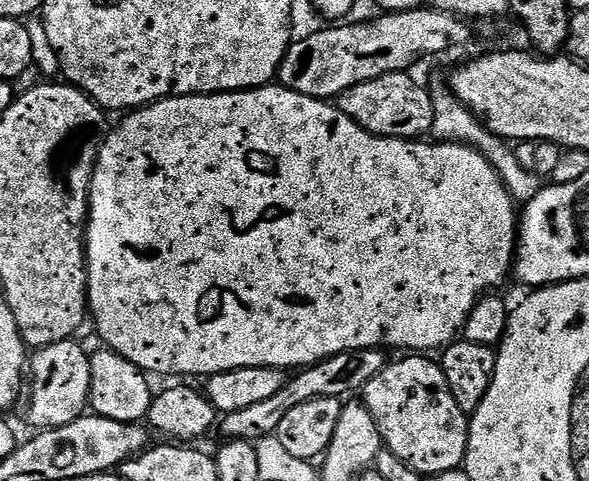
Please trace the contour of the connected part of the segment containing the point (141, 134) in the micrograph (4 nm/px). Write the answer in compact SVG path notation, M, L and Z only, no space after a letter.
M267 85L267 86L264 86L264 87L255 87L255 88L254 88L254 90L253 90L253 91L224 91L224 92L221 92L221 93L219 93L219 94L217 94L217 95L171 95L171 96L170 96L170 98L169 98L169 99L159 99L159 100L158 100L158 102L156 102L156 103L147 103L147 104L146 104L146 106L144 106L144 107L140 107L140 108L137 108L137 109L134 109L134 110L131 110L131 111L130 111L130 112L129 112L129 113L126 113L126 114L123 114L123 115L122 115L122 116L121 116L121 118L119 118L119 119L122 119L122 120L120 120L120 121L119 121L119 123L118 123L118 128L116 128L116 129L115 129L115 131L114 131L114 128L113 128L113 130L111 130L111 131L110 131L110 132L109 132L109 134L107 134L107 136L106 136L106 142L105 142L105 143L103 143L103 145L102 145L102 150L101 150L101 151L99 151L99 153L98 153L98 163L97 163L97 164L96 164L96 166L94 166L94 176L93 176L93 177L92 177L92 181L91 181L91 182L90 182L90 217L89 217L89 220L88 220L88 224L87 224L87 226L86 226L86 272L87 272L87 273L88 273L88 289L87 289L87 290L86 290L86 294L87 294L87 298L88 298L88 311L89 311L89 314L90 314L90 315L91 315L91 316L92 316L92 323L93 323L93 319L94 319L94 327L95 327L95 329L96 329L96 330L98 330L98 335L99 335L99 337L100 337L100 338L102 338L102 339L103 339L103 341L104 341L104 342L106 342L106 343L103 343L103 344L105 344L105 346L106 346L106 347L107 347L107 348L109 348L109 350L111 350L111 351L114 351L114 352L116 352L116 354L118 354L118 355L119 355L119 356L120 356L120 357L124 357L124 358L125 358L125 359L127 359L127 360L128 360L128 361L132 361L132 365L136 365L136 366L137 366L137 367L138 367L138 368L140 368L140 370L142 370L142 371L145 371L145 372L147 372L147 373L149 373L149 374L150 374L150 375L151 375L151 376L154 376L154 375L202 375L202 376L201 376L201 377L209 377L209 376L211 376L211 375L219 375L219 373L221 373L221 372L222 372L222 371L231 371L231 370L232 370L232 369L240 369L240 368L241 368L241 367L281 367L281 368L283 368L283 369L291 369L291 368L290 368L290 367L294 367L294 368L293 368L293 369L305 369L305 368L307 368L307 367L309 367L309 366L311 366L311 365L313 365L313 364L315 364L315 363L321 363L321 362L322 362L322 360L323 360L323 359L330 359L330 358L331 358L331 357L332 357L332 356L334 356L334 355L339 355L339 354L340 354L340 353L344 353L344 352L345 352L345 351L359 351L359 350L360 350L360 349L368 349L368 348L369 348L369 347L381 347L381 348L383 348L383 349L391 349L391 348L390 348L390 347L403 347L403 349L404 349L404 350L403 350L403 352L406 352L406 353L434 353L434 352L430 352L430 351L434 351L434 350L436 350L436 351L435 351L435 352L437 352L437 351L438 351L438 350L439 350L439 349L445 349L445 348L447 348L447 347L449 347L449 346L450 346L450 344L451 344L451 343L453 343L453 342L455 342L455 340L457 340L457 339L458 339L458 338L459 338L459 335L460 335L460 332L461 332L461 330L462 330L462 326L464 326L464 325L465 325L465 323L466 323L466 318L467 318L467 317L469 317L469 316L470 316L470 314L471 314L471 313L472 313L472 309L473 309L473 308L474 308L474 307L475 307L475 305L477 305L477 304L478 304L478 300L479 300L479 299L481 299L481 298L482 298L482 296L483 296L483 295L485 295L485 294L487 294L487 292L489 292L489 291L490 291L490 290L491 290L491 289L498 289L498 288L494 288L494 287L498 287L498 286L500 286L500 285L501 285L501 283L502 283L502 282L504 282L504 281L505 281L505 279L506 279L506 278L508 278L508 277L509 277L509 278L511 278L511 275L512 275L512 268L513 268L513 266L514 266L514 260L515 260L515 258L516 258L516 248L517 248L517 245L518 245L518 224L519 224L519 222L520 222L520 215L519 215L519 212L518 212L518 211L517 211L517 210L516 210L516 204L515 204L515 202L514 202L514 199L513 199L513 198L512 198L512 197L511 197L511 195L510 195L510 194L509 194L509 193L508 193L508 189L507 189L507 188L506 188L506 185L505 185L505 183L503 183L503 181L502 181L502 178L501 178L501 177L500 177L500 176L499 176L499 175L498 175L498 171L497 171L497 170L496 170L496 168L495 168L495 167L493 167L493 165L491 165L491 163L490 163L490 162L488 162L488 160L487 160L487 159L486 159L486 158L484 158L484 157L483 157L483 156L482 156L482 154L480 154L480 153L479 153L479 152L478 152L478 151L477 151L477 149L476 149L476 148L474 148L474 147L472 147L472 146L469 146L469 145L467 145L467 144L464 144L464 143L447 143L447 142L445 142L445 141L411 141L411 140L408 140L408 139L381 139L381 138L380 138L380 136L379 136L379 135L373 135L373 134L372 134L372 133L368 133L368 132L367 132L367 131L366 131L366 130L365 130L365 129L363 129L363 127L362 127L362 126L360 126L360 124L359 124L359 123L357 123L357 122L356 122L356 121L352 121L352 120L351 120L351 119L350 119L350 118L349 118L349 117L347 117L347 116L346 116L346 115L345 115L345 114L344 114L344 113L343 113L343 111L339 111L339 110L338 110L338 108L337 108L337 106L335 106L335 104L334 104L334 103L333 103L333 102L330 102L330 101L327 101L327 100L324 100L324 99L313 99L313 98L312 98L312 97L304 97L304 96L303 96L303 95L301 95L301 94L300 94L300 93L296 93L296 92L295 92L295 91L290 91L290 90L289 90L289 89L288 89L288 88L287 88L287 87L284 87L284 86L281 86L281 85Z

